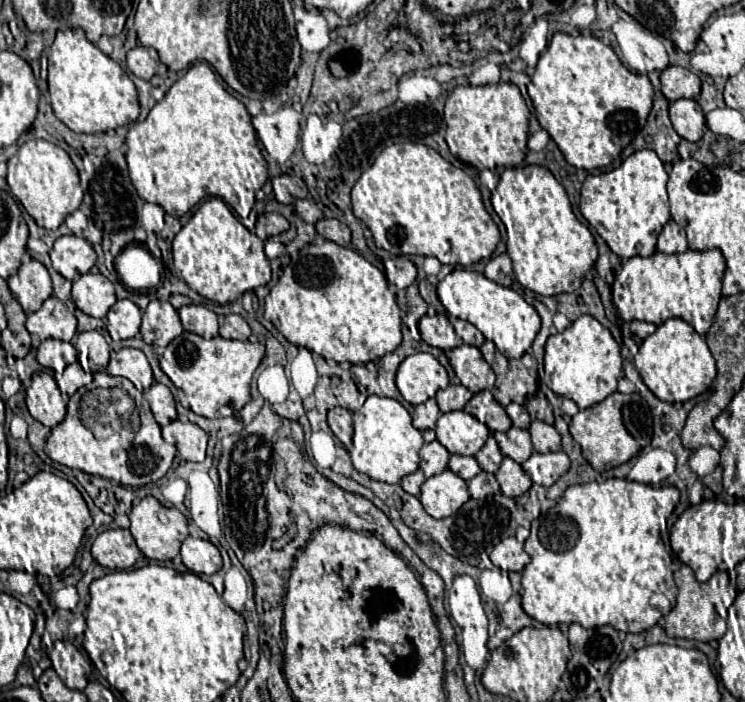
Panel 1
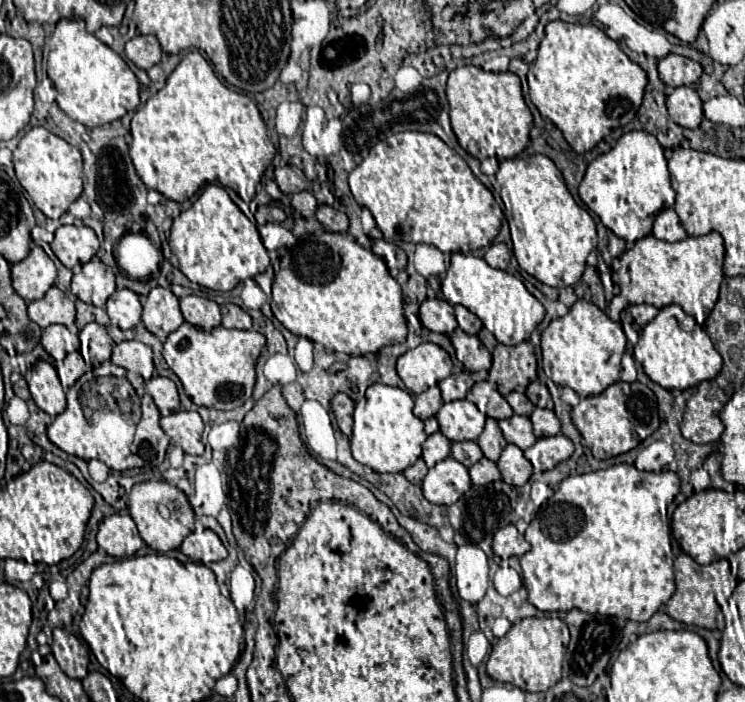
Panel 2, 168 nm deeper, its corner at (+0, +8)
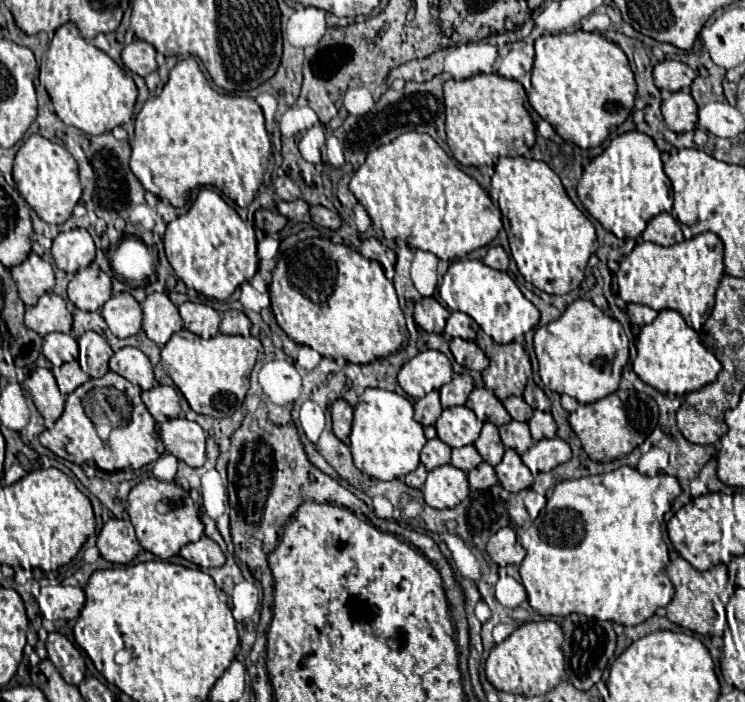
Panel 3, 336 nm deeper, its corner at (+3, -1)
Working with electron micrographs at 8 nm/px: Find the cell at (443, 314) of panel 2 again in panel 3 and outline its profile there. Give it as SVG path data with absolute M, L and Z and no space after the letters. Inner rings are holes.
M421 298L415 304L415 322L425 330L425 332L435 332L441 334L449 316L449 310L441 306L435 298Z

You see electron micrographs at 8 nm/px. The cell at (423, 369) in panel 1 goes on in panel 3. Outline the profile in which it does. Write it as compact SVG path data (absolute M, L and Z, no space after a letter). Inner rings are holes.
M437 350L419 352L415 358L403 364L397 376L399 386L415 400L423 398L431 390L439 390L443 384L451 382L451 378L451 362L443 352Z

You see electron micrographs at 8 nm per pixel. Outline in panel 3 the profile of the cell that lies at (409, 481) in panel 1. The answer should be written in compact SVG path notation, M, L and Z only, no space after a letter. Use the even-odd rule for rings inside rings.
M421 464L415 472L407 474L407 476L403 478L403 482L405 482L407 486L411 486L411 488L423 488L425 478L427 478L427 470L425 470L425 468L423 468L423 464Z

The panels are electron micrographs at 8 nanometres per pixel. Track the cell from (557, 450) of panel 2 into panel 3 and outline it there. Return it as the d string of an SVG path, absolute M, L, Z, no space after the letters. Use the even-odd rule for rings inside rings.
M561 438L551 440L539 440L529 452L523 456L523 464L533 472L551 472L555 466L567 462L571 458L571 448Z

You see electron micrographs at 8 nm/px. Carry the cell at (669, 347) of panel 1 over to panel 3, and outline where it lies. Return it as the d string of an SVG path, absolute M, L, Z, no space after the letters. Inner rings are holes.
M661 310L659 316L641 328L637 336L637 358L633 360L635 374L663 394L687 396L711 384L721 372L721 364L711 350L707 350L699 334L685 324L679 312Z

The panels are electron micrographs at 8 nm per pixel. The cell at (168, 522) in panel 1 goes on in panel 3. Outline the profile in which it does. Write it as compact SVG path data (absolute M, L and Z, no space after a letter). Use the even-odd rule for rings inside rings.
M147 478L139 482L137 486L133 486L129 492L127 514L131 518L139 544L161 560L167 560L179 554L179 550L185 544L195 542L203 536L203 524L199 520L197 504L191 500L189 492L175 486L173 482L161 482L155 478Z

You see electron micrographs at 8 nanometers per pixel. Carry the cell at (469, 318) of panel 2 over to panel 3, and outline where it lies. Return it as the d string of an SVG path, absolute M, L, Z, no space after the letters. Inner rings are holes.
M451 312L449 320L447 320L447 326L445 326L445 332L453 338L475 340L477 332L479 332L479 326L471 316L467 316L463 312Z

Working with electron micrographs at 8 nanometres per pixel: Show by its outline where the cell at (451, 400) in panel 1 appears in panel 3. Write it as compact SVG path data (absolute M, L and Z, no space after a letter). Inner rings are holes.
M455 374L453 380L441 388L443 408L465 404L471 390L473 390L473 378L469 374Z

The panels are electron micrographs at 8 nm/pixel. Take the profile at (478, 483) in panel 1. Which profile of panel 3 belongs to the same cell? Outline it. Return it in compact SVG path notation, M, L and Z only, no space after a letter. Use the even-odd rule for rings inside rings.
M487 462L473 468L467 476L469 476L469 486L473 490L487 490L487 488L491 488L491 486L495 486L499 482L493 466L489 466Z

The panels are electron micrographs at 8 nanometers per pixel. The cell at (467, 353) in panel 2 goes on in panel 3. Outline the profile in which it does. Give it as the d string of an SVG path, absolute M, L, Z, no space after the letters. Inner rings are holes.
M453 338L449 342L449 346L451 346L451 352L453 352L455 362L459 366L463 366L467 370L477 370L477 372L483 372L489 366L487 356L483 354L483 350L475 342Z

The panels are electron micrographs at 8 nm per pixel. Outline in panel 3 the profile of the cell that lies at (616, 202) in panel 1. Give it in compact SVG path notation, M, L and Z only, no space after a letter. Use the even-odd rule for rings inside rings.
M637 130L613 138L609 148L603 154L599 154L595 160L591 160L591 164L583 170L583 176L577 184L577 196L583 204L583 208L605 230L609 230L617 238L639 238L651 218L655 218L661 212L671 212L671 206L673 206L673 190L671 190L669 178L663 172L661 152L657 150L651 136L637 132Z

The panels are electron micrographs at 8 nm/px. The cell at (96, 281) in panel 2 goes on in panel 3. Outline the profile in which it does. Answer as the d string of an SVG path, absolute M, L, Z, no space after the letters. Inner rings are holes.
M93 262L75 274L67 294L79 310L97 312L111 298L111 278L99 270L97 262Z

